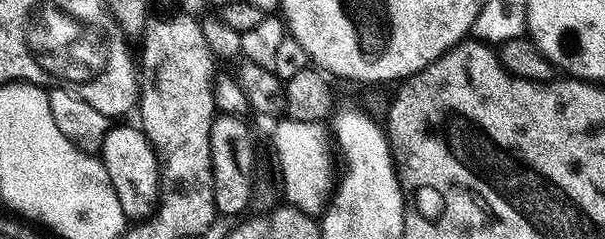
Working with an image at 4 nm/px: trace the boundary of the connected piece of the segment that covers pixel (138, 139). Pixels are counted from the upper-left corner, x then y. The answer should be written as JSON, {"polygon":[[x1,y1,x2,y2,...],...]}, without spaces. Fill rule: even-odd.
{"polygon":[[114,125,110,128,101,141,99,157,105,163,107,176,115,188,115,196,119,196,126,219,144,220,154,213,159,201,159,167,153,146,144,133,133,126]]}

